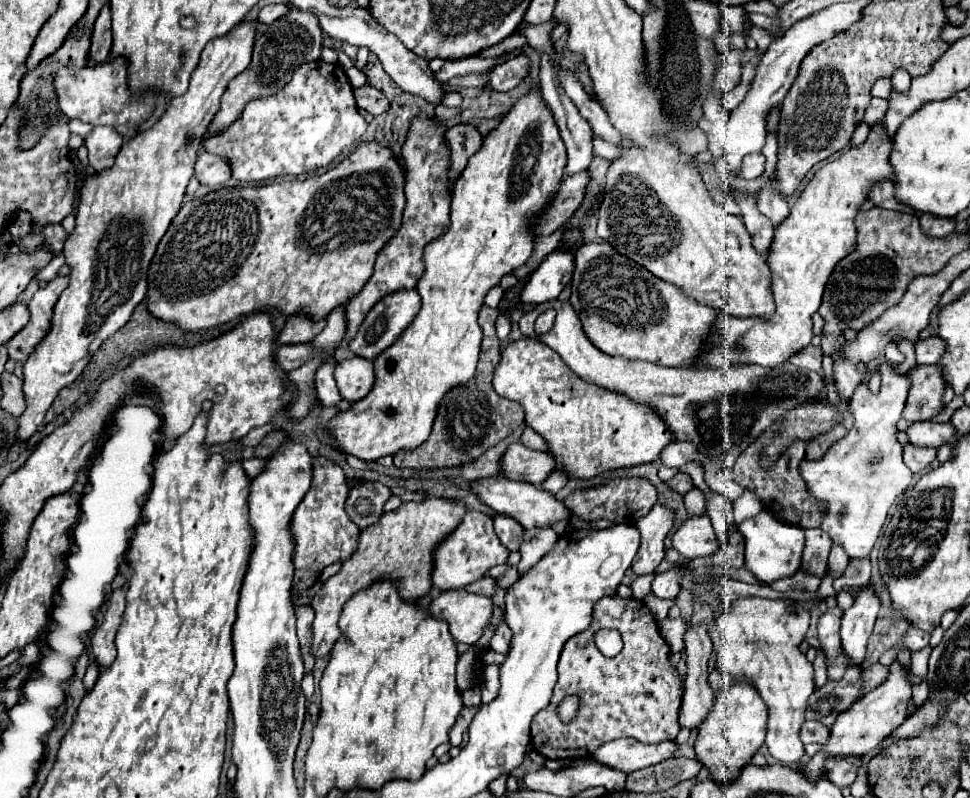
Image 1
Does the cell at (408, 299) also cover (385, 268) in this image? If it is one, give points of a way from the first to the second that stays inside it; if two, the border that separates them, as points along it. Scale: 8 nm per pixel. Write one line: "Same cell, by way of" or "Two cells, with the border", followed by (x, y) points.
Two cells, with the border (349, 347), (350, 342), (356, 337), (368, 312), (384, 296), (399, 292), (400, 290), (416, 289)

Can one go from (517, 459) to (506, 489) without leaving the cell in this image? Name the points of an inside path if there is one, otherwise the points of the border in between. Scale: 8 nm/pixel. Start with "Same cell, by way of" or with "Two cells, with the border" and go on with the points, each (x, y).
Two cells, with the border (500, 474), (503, 477), (509, 478), (510, 480), (525, 482), (528, 484), (532, 484), (532, 486), (541, 487)

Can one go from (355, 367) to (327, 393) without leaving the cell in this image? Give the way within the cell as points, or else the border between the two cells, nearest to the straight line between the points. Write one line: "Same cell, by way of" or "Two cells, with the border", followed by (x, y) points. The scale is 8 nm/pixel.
Two cells, with the border (337, 363), (337, 366), (334, 370), (334, 378), (336, 379), (338, 390), (340, 391), (340, 394), (342, 395), (343, 399)

